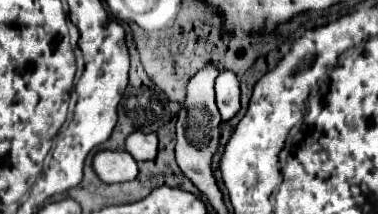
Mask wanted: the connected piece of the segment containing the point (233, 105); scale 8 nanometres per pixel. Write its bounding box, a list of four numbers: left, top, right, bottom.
[216,71,240,121]

